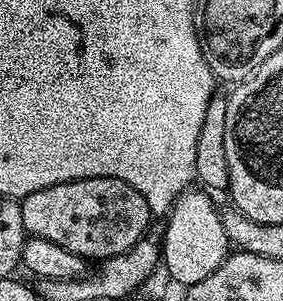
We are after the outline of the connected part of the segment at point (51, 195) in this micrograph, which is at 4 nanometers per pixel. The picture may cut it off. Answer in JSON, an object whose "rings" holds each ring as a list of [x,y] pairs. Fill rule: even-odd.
{"rings":[[[83,178],[54,184],[19,199],[22,224],[31,237],[48,240],[85,260],[113,258],[145,237],[150,219],[146,200],[117,178]]]}

